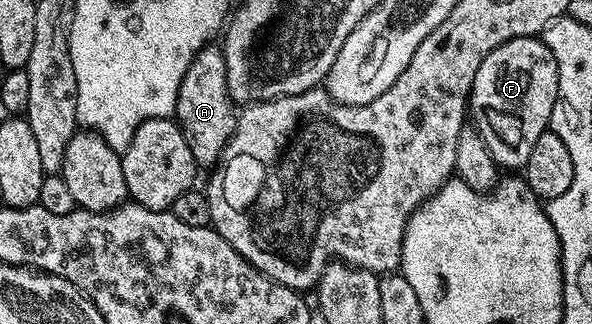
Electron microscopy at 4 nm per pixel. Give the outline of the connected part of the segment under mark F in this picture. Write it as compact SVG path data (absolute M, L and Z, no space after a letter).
M538 36L514 37L501 43L501 47L489 51L481 67L477 67L471 84L469 117L472 122L475 120L473 128L481 135L495 164L507 171L519 171L533 152L533 143L537 143L537 139L548 132L553 103L557 103L557 59L553 59L553 52Z

